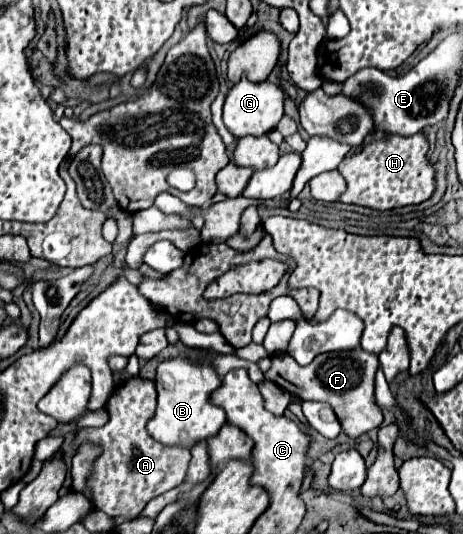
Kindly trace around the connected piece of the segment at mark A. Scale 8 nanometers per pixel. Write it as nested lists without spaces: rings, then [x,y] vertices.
[[[140,375],[130,377],[126,383],[114,389],[112,397],[106,403],[106,411],[110,415],[108,423],[104,427],[90,427],[90,429],[78,429],[74,437],[74,449],[78,451],[82,443],[92,443],[102,449],[102,453],[92,463],[92,473],[86,481],[88,489],[92,491],[92,505],[98,511],[104,511],[108,517],[138,517],[148,501],[152,497],[162,495],[164,491],[176,487],[182,483],[188,463],[190,463],[190,451],[188,449],[172,449],[166,445],[160,445],[158,441],[152,441],[146,433],[146,421],[152,417],[156,407],[156,387],[150,379],[142,379]]]

